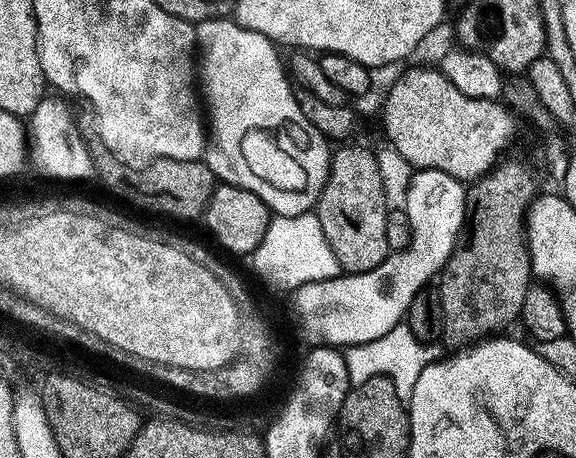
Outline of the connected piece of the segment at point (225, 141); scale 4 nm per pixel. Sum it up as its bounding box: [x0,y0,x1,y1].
[195,18,332,216]

